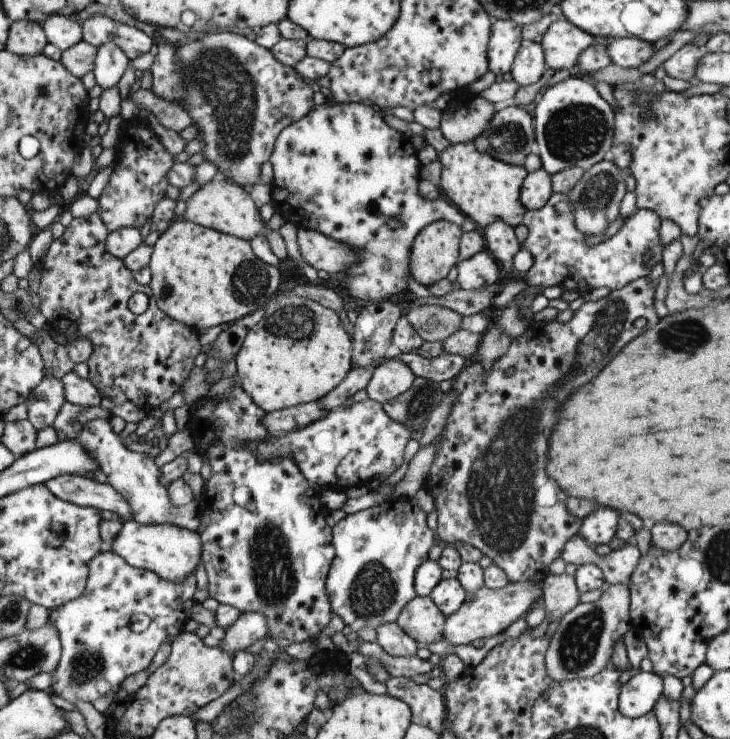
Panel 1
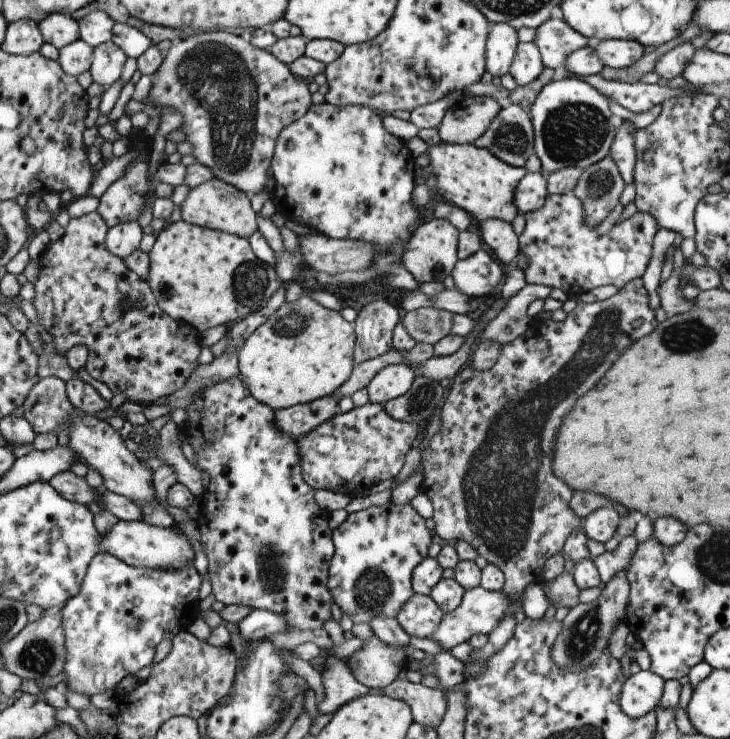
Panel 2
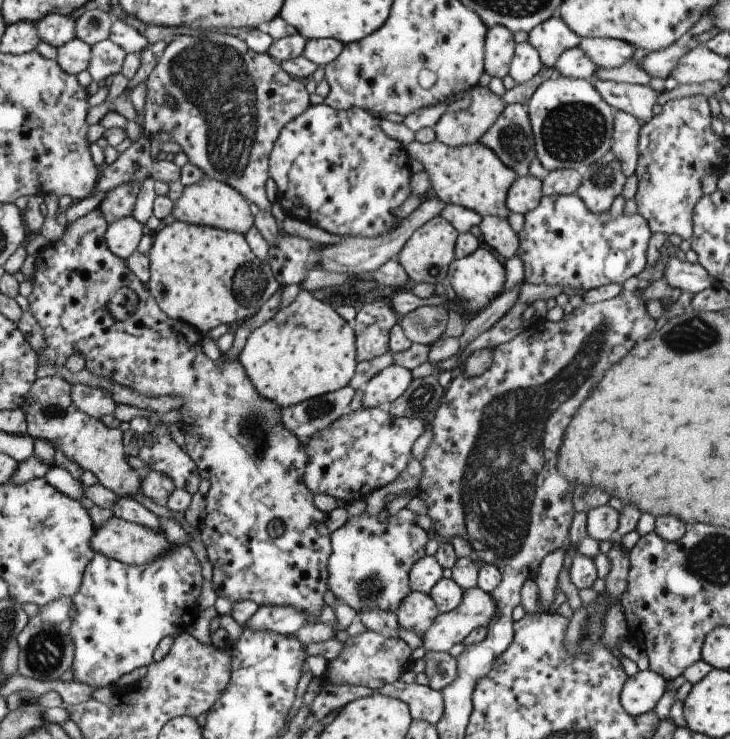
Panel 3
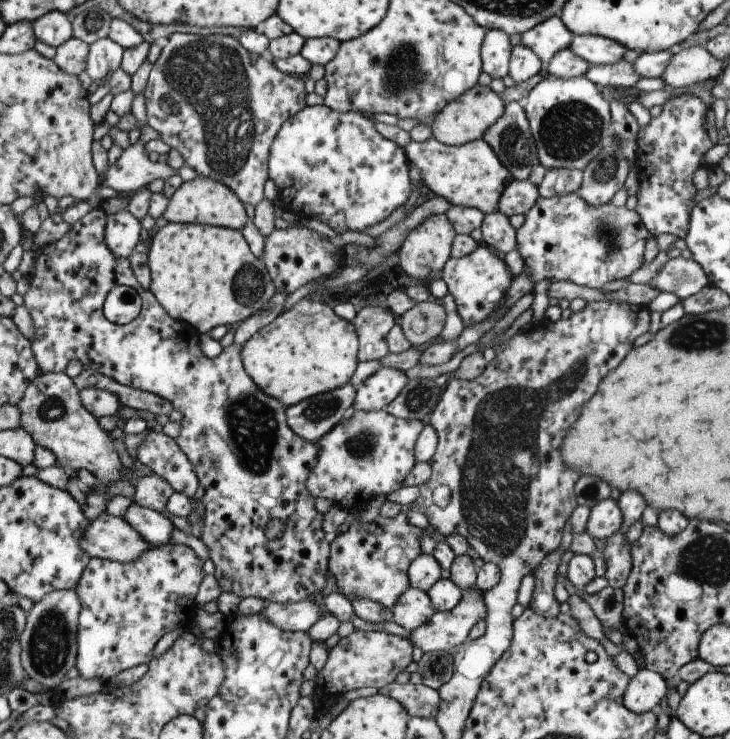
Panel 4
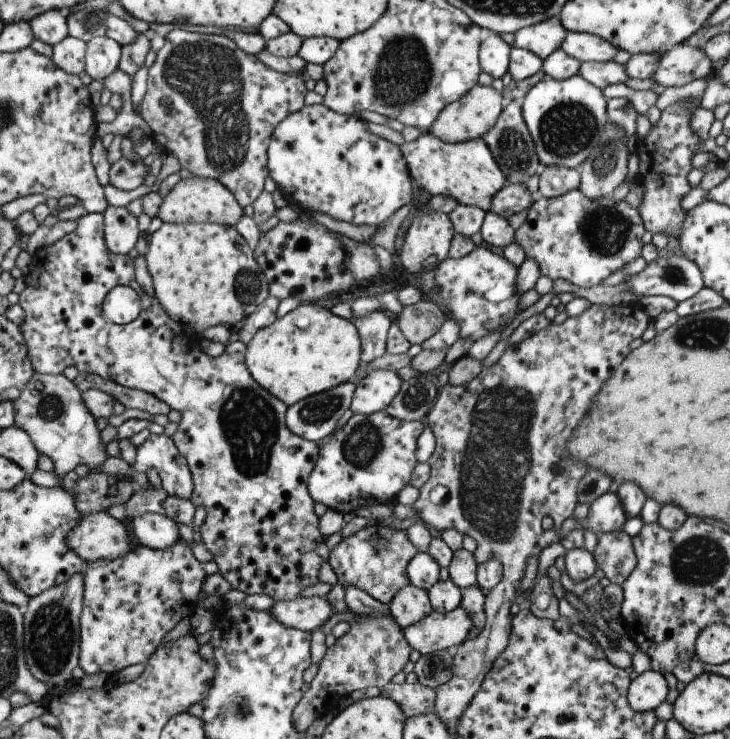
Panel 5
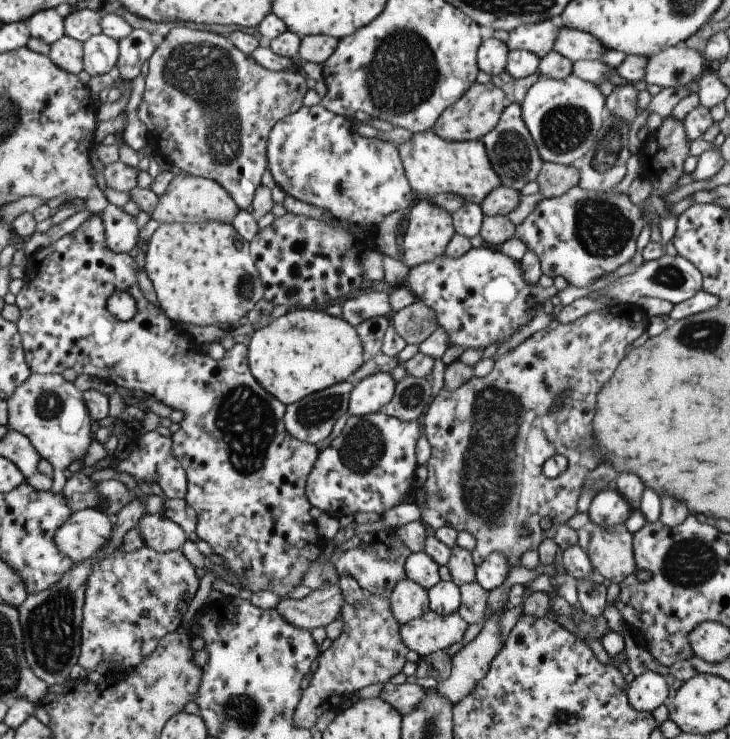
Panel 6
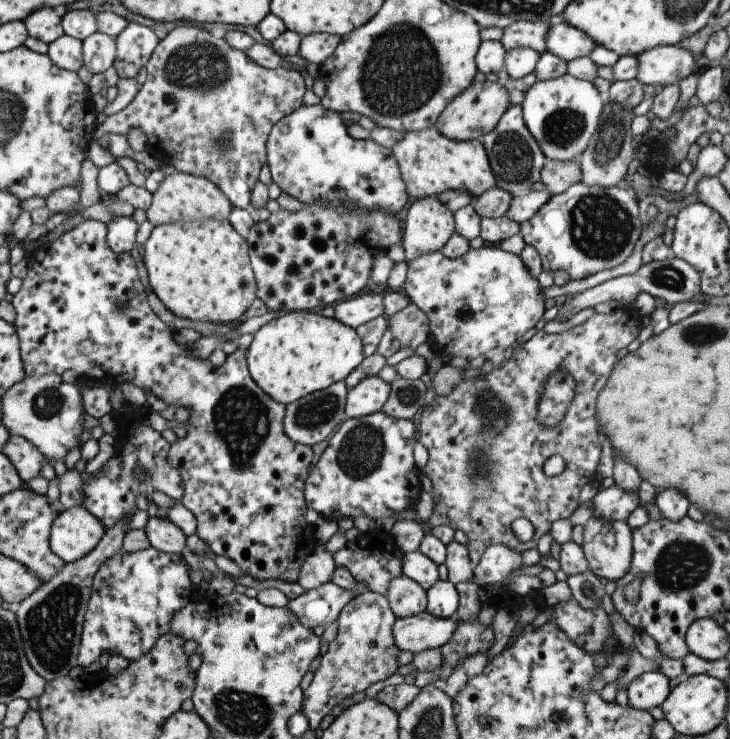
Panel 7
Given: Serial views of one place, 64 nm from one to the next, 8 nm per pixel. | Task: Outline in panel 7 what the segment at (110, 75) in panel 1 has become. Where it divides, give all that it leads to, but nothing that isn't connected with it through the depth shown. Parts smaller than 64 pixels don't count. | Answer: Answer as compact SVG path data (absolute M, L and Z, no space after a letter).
M100 31L82 40L82 65L91 74L104 72L115 60L115 40Z

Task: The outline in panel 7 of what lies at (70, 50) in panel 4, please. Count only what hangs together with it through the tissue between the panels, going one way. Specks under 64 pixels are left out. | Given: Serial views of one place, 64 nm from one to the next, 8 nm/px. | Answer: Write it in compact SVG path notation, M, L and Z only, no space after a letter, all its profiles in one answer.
M61 35L48 44L46 55L60 69L77 72L82 65L82 41Z

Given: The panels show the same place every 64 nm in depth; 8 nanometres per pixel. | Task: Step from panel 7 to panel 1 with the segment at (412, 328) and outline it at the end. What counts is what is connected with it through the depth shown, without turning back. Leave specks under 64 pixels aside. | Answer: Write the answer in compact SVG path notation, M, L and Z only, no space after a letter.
M431 304L412 306L405 315L409 326L413 328L413 332L422 341L431 343L442 342L447 336L457 332L460 328L462 317L455 310Z

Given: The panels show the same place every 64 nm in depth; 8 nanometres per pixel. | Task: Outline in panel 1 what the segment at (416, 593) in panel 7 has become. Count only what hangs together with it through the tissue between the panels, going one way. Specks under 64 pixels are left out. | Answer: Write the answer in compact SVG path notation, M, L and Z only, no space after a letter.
M415 595L401 609L396 618L397 626L419 646L437 642L445 624L444 616L431 599Z

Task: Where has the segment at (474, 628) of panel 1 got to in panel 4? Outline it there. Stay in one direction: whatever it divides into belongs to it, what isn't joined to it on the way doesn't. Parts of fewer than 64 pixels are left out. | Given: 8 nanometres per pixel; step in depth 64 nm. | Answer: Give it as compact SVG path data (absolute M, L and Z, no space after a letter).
M475 588L462 591L462 596L457 604L448 611L435 611L433 616L417 626L415 630L409 631L409 640L412 646L417 646L419 650L425 652L447 652L449 648L455 648L463 641L467 640L469 631L485 618L485 604L483 604L482 594Z

